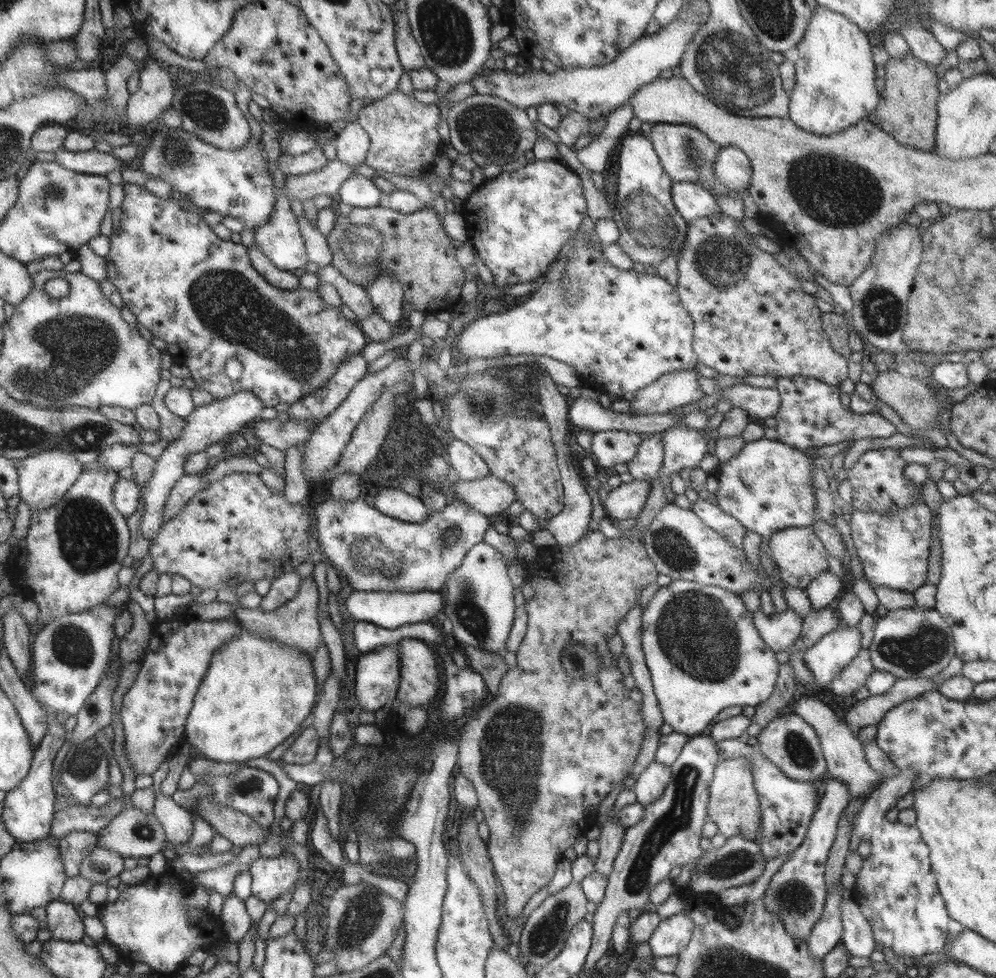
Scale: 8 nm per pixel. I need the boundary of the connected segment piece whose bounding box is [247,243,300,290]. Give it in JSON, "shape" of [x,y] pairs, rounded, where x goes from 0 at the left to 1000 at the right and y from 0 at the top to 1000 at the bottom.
{"shape":[[[249,251],[249,260],[253,273],[261,279],[273,292],[278,292],[281,297],[293,297],[301,293],[300,283],[293,278],[287,278],[277,274],[268,262],[259,254],[259,251]]]}

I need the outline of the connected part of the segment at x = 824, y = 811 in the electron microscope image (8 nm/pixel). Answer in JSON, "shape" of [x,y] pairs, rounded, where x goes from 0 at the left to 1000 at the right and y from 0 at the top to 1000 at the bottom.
{"shape":[[[832,794],[824,800],[824,806],[823,824],[815,835],[809,857],[806,857],[806,862],[779,891],[766,916],[770,931],[778,935],[793,958],[807,962],[813,958],[817,946],[825,937],[831,911],[828,883],[838,860],[844,834],[855,817],[851,805],[838,796]]]}

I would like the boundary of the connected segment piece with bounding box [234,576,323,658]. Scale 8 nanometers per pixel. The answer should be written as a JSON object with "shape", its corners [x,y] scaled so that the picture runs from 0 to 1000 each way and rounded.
{"shape":[[[312,589],[302,592],[299,608],[295,609],[293,613],[287,615],[285,620],[275,625],[263,625],[260,622],[251,623],[239,618],[236,620],[235,626],[245,644],[254,646],[262,652],[278,654],[280,658],[286,658],[291,663],[298,663],[298,665],[302,665],[302,667],[306,667],[314,673],[317,665],[321,663],[321,658],[324,656],[319,637],[321,634],[319,634],[319,625],[317,624],[319,613],[319,600],[314,589]]]}

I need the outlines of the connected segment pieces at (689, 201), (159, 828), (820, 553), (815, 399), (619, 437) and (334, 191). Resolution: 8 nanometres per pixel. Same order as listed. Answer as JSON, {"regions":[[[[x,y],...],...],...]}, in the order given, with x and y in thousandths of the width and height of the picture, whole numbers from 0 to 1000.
{"regions":[[[[676,185],[674,197],[681,217],[691,228],[723,216],[717,199],[701,187]]],[[[134,822],[122,827],[102,849],[97,852],[97,865],[115,869],[124,877],[152,876],[164,871],[170,859],[163,842],[159,838],[155,826],[142,828]]],[[[815,537],[813,539],[796,539],[789,543],[779,543],[774,549],[776,574],[781,578],[782,590],[786,597],[791,597],[803,602],[809,602],[817,591],[832,582],[832,564],[821,551]]],[[[805,383],[780,388],[779,399],[783,402],[783,417],[776,425],[781,449],[801,460],[841,454],[847,450],[862,448],[892,448],[901,443],[896,431],[888,428],[884,421],[859,422],[847,417],[842,396],[818,387]]],[[[608,440],[595,443],[594,468],[601,476],[612,480],[618,474],[631,474],[645,452],[643,443],[628,440]]],[[[335,163],[329,165],[323,173],[316,174],[304,179],[291,179],[286,182],[284,192],[290,203],[305,204],[313,203],[320,198],[328,198],[338,202],[340,192],[351,180],[358,170],[349,170],[342,164]]]]}

